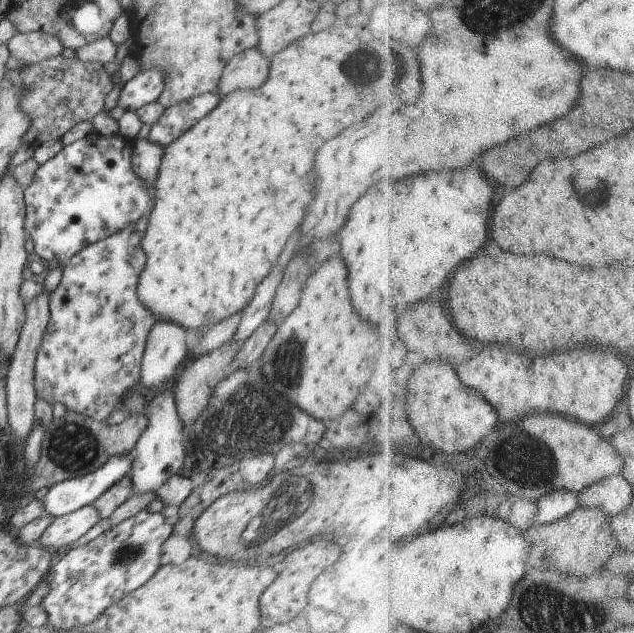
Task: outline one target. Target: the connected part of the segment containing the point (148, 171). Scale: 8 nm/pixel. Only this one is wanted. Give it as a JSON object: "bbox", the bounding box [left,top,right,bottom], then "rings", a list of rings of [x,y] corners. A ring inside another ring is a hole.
{"bbox":[131,138,165,186],"rings":[[[134,138],[131,142],[133,145],[132,170],[148,186],[153,186],[159,175],[160,161],[165,147],[147,138]]]}

